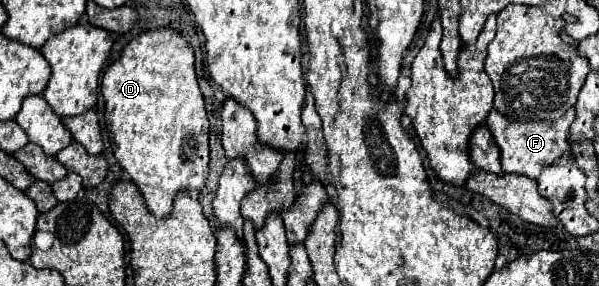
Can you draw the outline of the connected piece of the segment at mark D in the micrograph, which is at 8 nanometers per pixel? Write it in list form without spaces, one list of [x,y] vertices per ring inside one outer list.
[[[156,28],[136,36],[120,58],[106,68],[102,96],[106,102],[104,120],[112,134],[116,160],[138,186],[150,212],[158,218],[168,216],[178,190],[200,190],[208,178],[208,116],[194,72],[192,46],[172,28]]]

